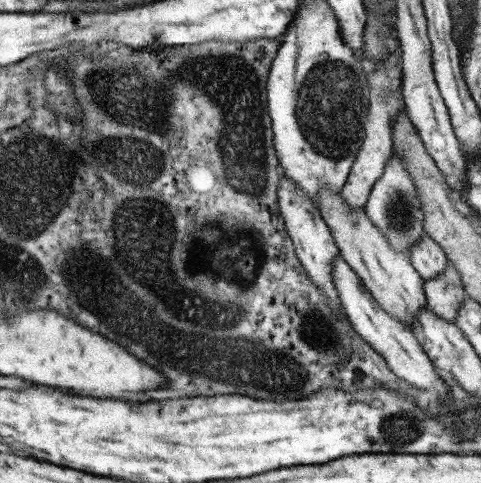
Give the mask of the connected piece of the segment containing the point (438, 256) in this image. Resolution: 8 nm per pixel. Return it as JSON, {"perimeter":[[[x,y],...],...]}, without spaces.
{"perimeter":[[[426,233],[423,234],[423,239],[411,248],[409,261],[424,280],[443,273],[447,265],[447,257],[443,249]]]}

